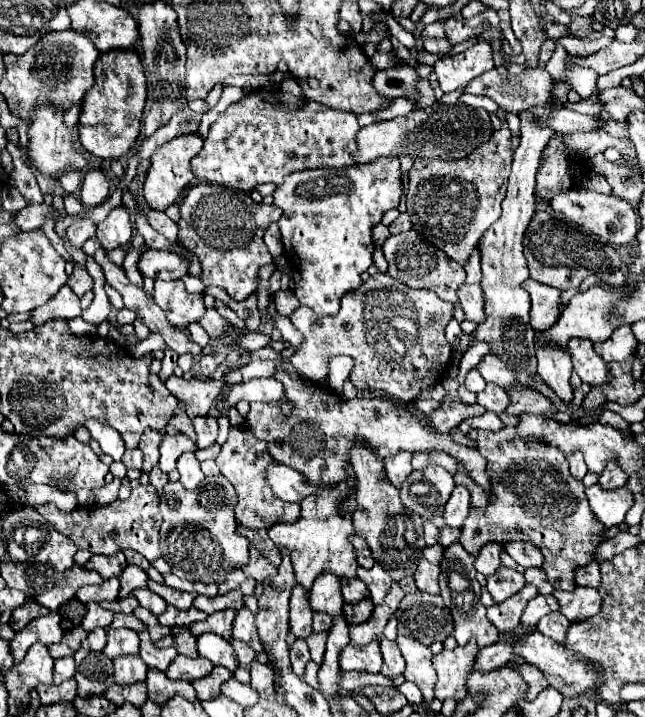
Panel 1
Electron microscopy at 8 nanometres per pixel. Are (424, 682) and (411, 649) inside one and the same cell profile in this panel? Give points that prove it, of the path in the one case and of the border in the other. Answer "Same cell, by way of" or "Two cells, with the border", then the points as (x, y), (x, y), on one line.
Same cell, by way of (417, 666)

